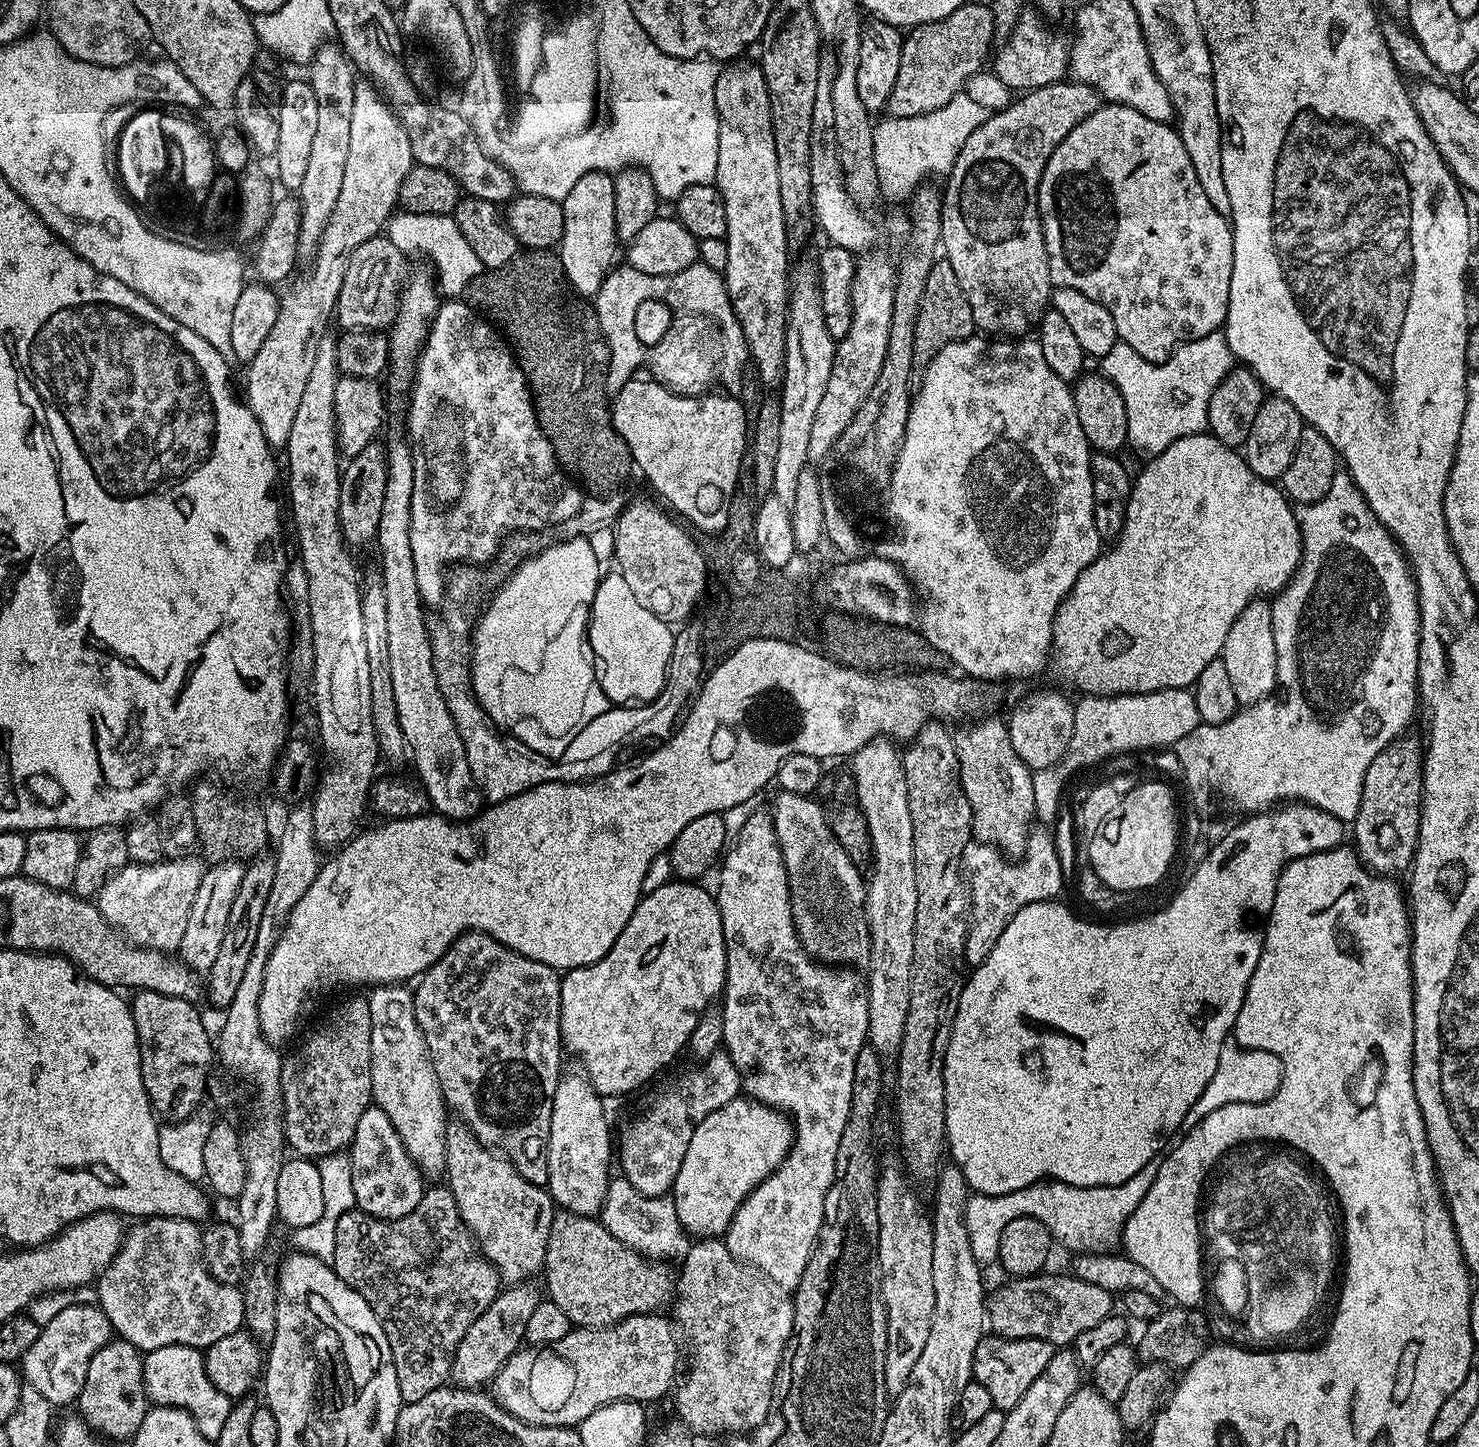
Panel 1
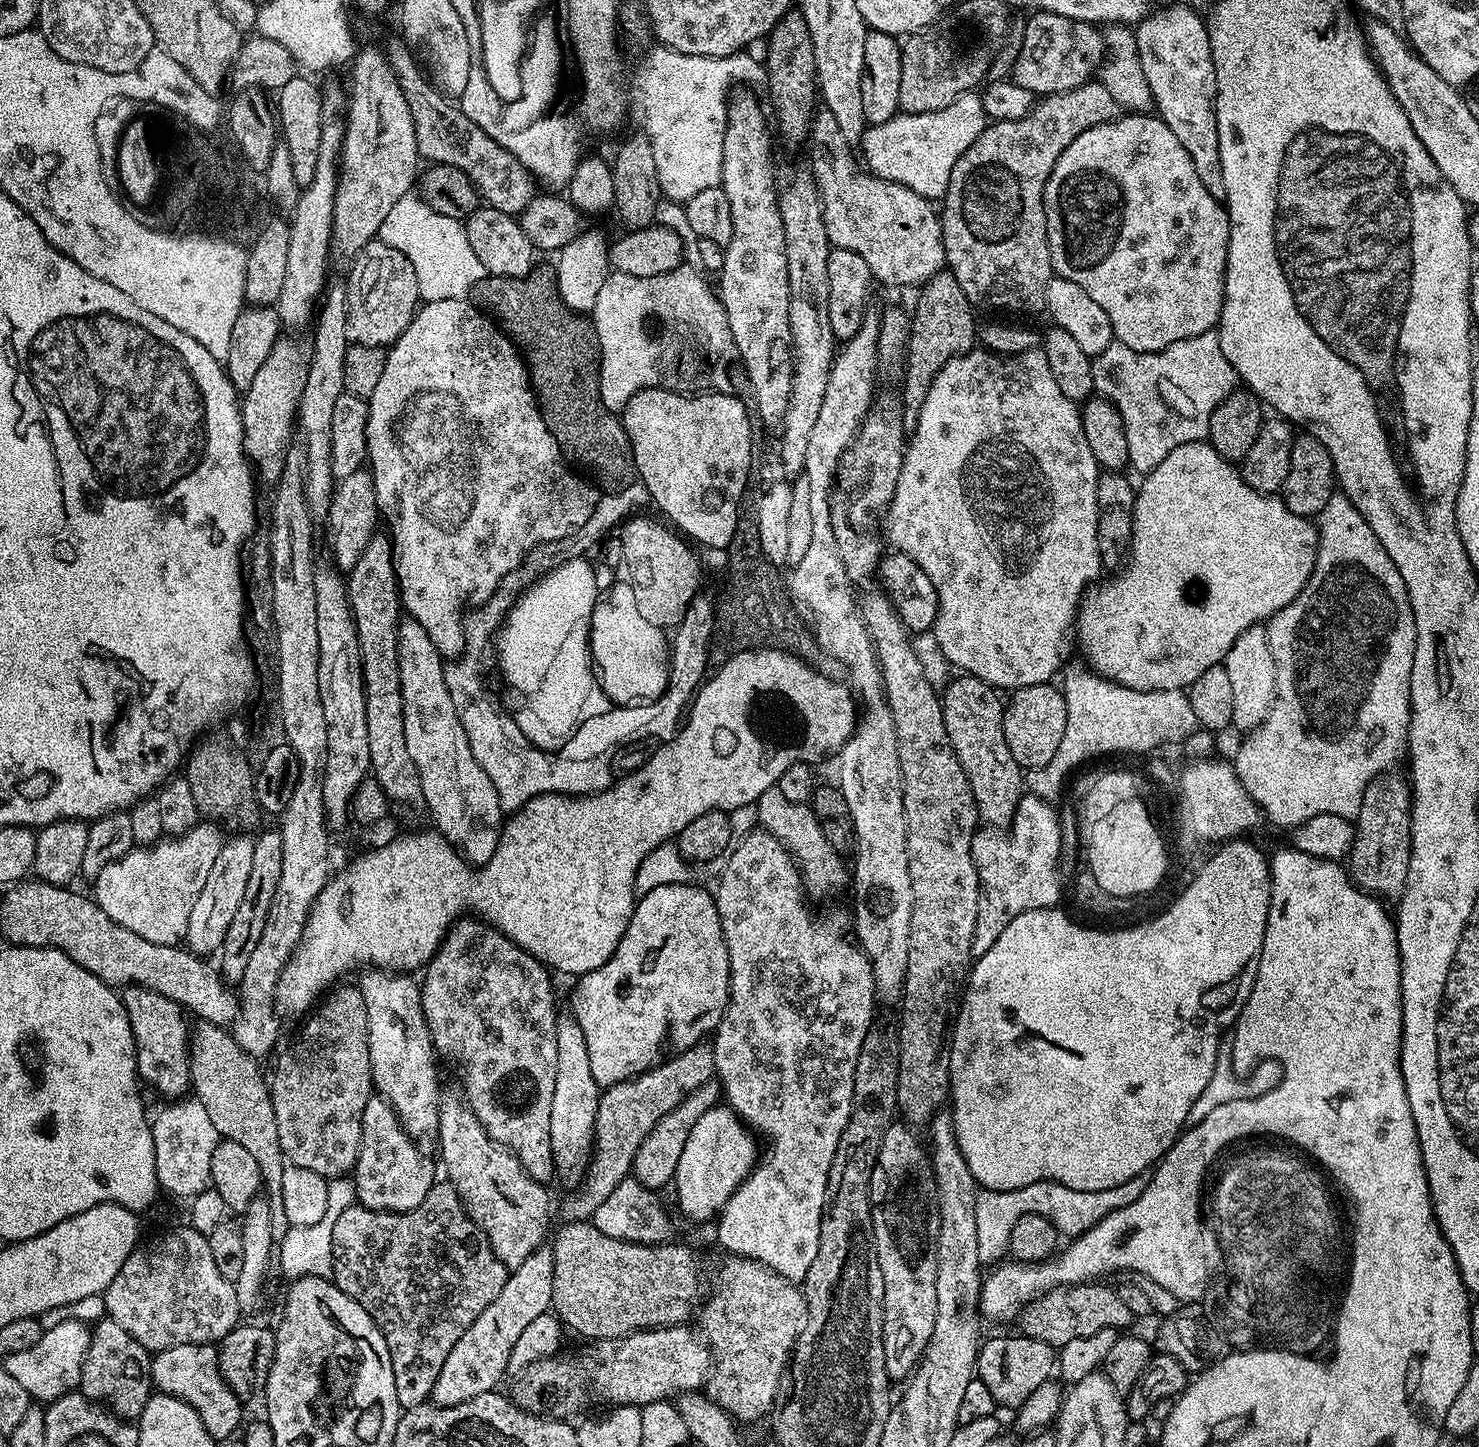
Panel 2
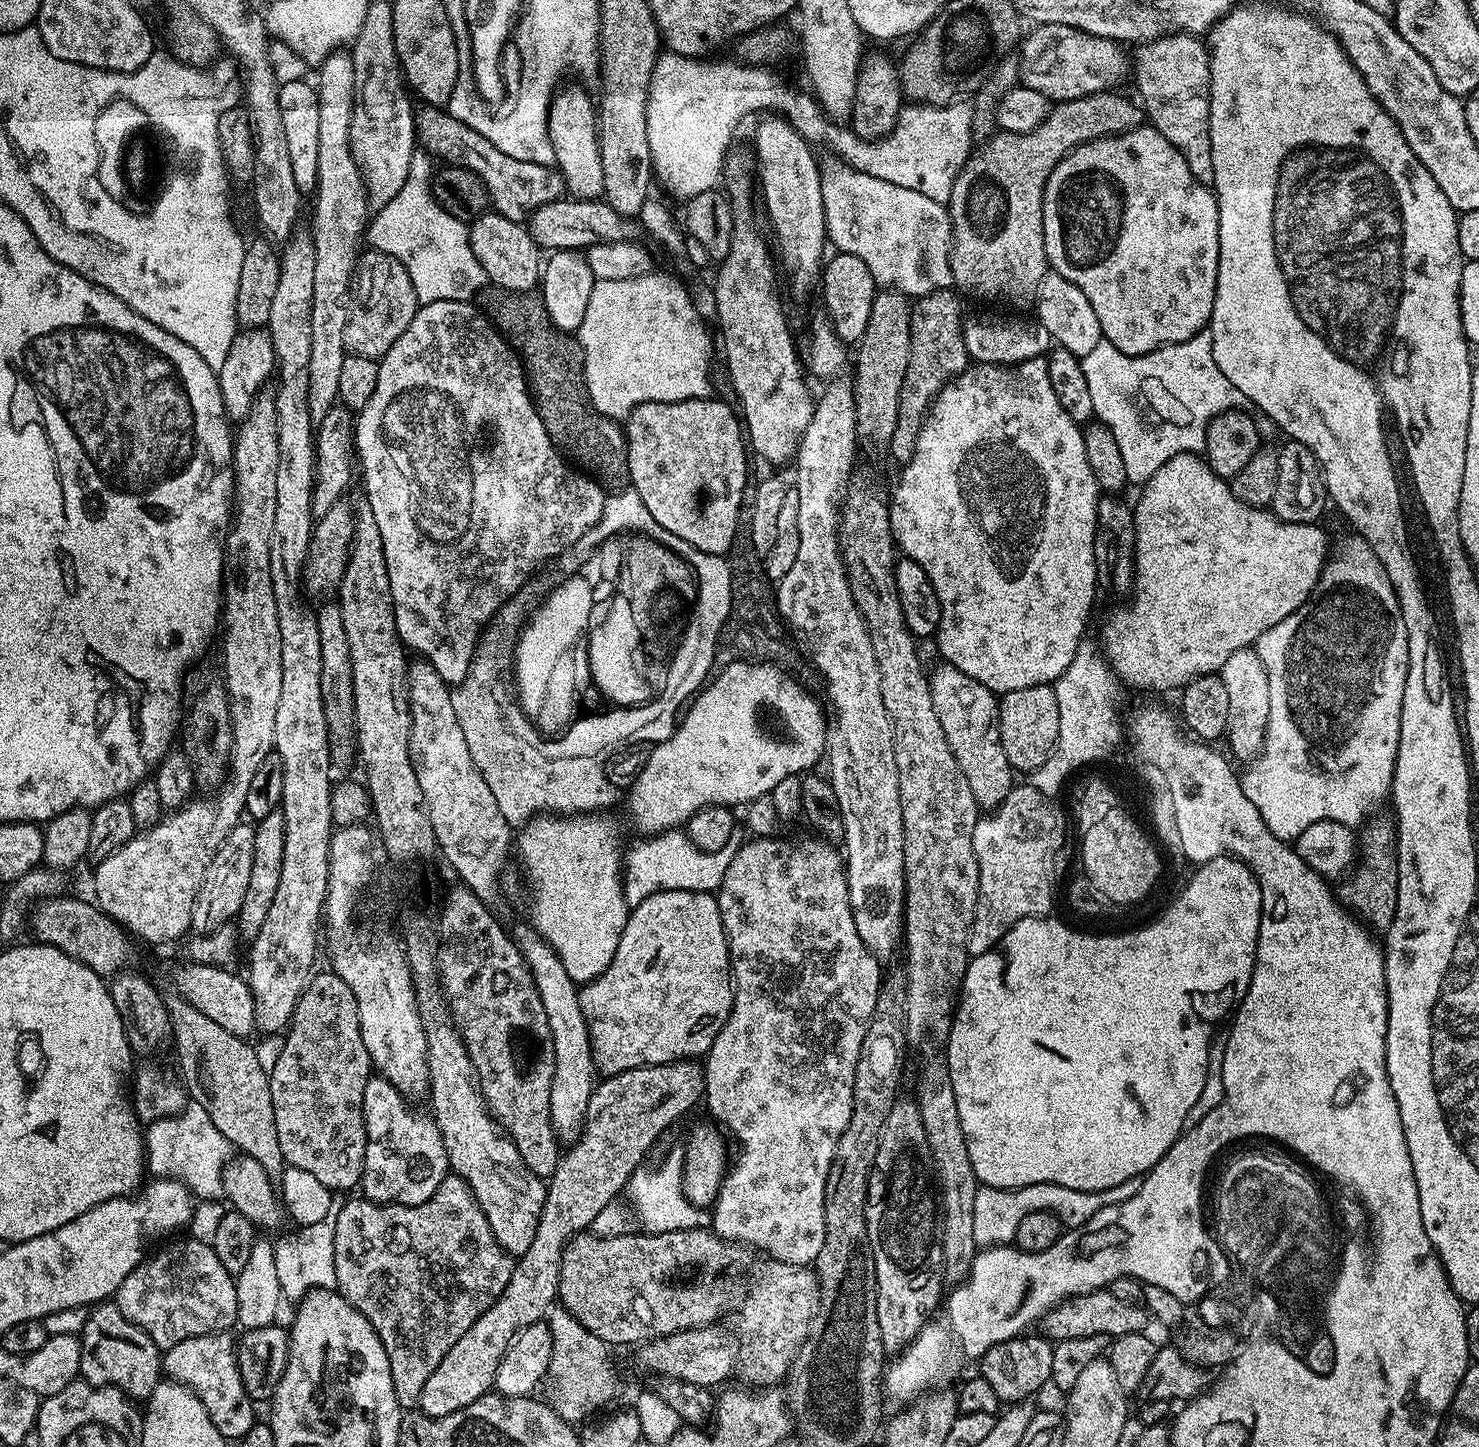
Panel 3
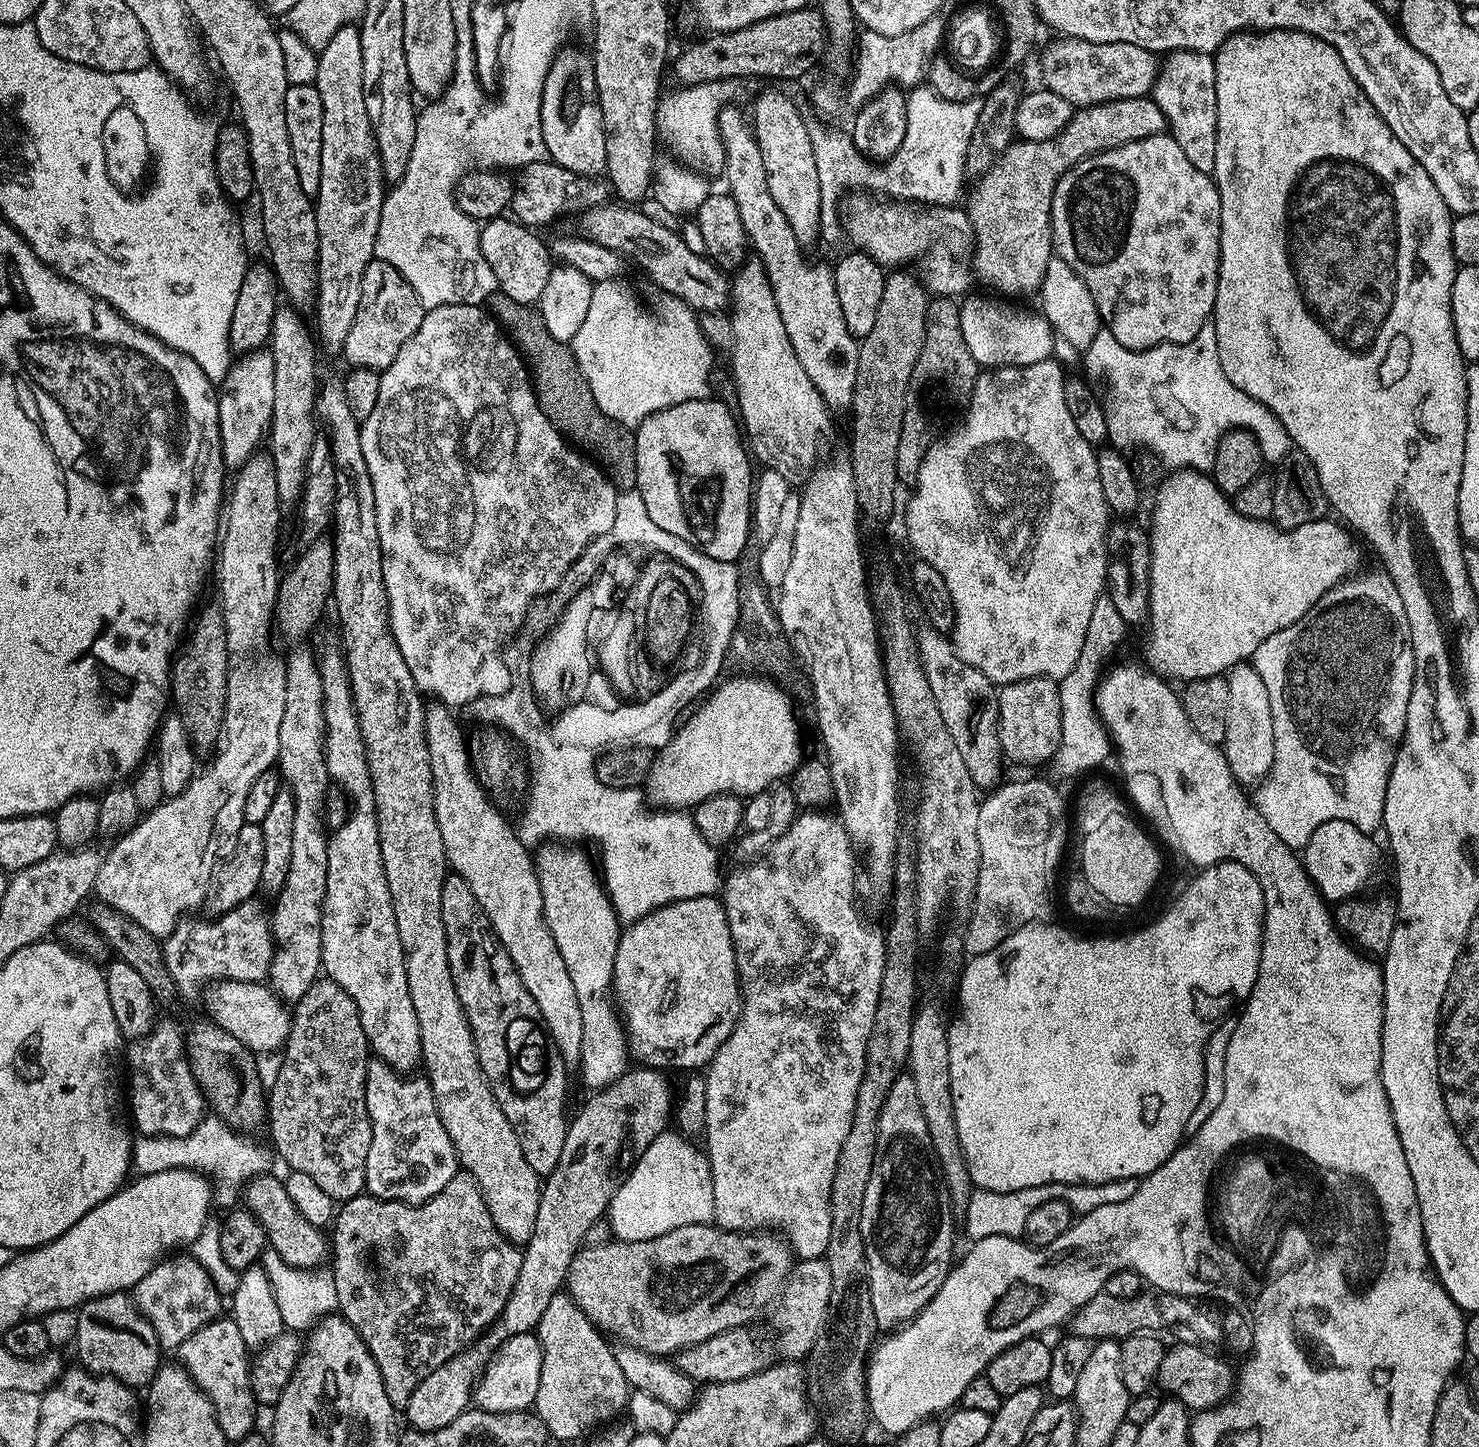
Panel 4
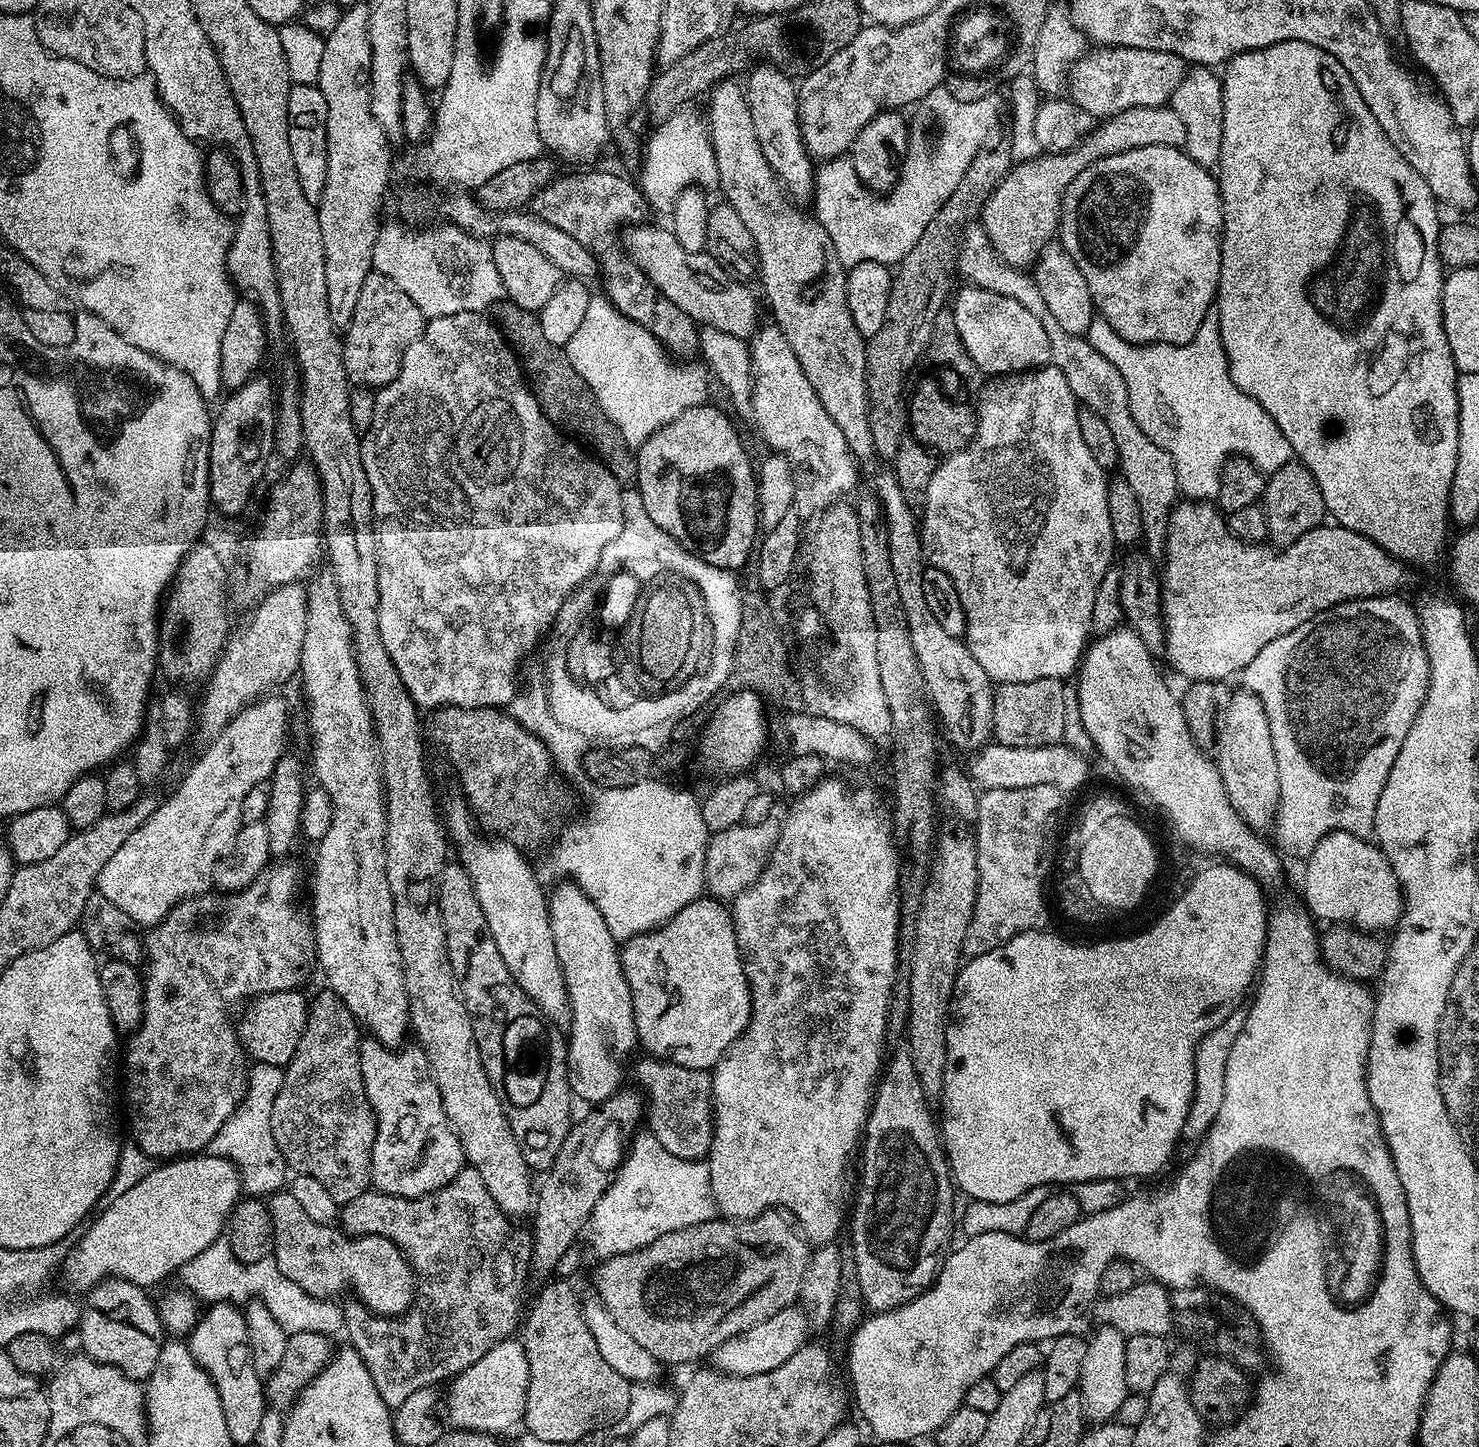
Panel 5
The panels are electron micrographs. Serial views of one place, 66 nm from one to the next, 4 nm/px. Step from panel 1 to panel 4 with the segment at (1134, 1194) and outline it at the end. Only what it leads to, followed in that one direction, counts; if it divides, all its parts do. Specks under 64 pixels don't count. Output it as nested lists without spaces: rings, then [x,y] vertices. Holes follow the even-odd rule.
[[[1112,1180],[1108,1184],[1047,1184],[1046,1186],[1030,1186],[1026,1190],[1013,1192],[986,1192],[976,1190],[971,1193],[968,1205],[962,1213],[964,1228],[968,1231],[969,1241],[975,1242],[991,1236],[1010,1236],[1020,1238],[1024,1235],[1026,1218],[1034,1206],[1042,1206],[1042,1202],[1065,1200],[1073,1213],[1083,1214],[1098,1206],[1106,1206],[1114,1202],[1122,1202],[1130,1198],[1136,1189],[1136,1180]]]

